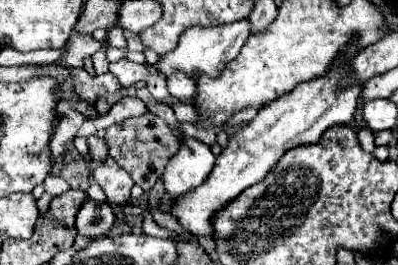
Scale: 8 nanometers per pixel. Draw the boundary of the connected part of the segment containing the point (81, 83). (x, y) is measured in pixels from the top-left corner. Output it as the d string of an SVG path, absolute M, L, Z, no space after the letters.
M72 67L70 69L70 77L72 77L74 85L76 85L78 95L82 99L86 99L88 103L96 103L96 97L102 95L102 93L114 93L114 91L120 91L122 89L120 81L112 73L90 77L84 69Z

